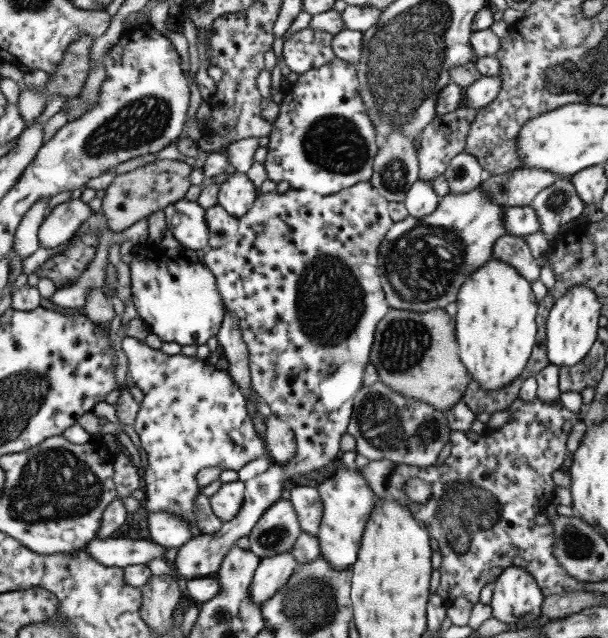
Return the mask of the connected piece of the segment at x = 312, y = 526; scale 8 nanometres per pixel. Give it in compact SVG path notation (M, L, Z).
M293 485L289 491L290 504L294 508L301 531L317 535L321 519L321 501L317 489L306 485Z

